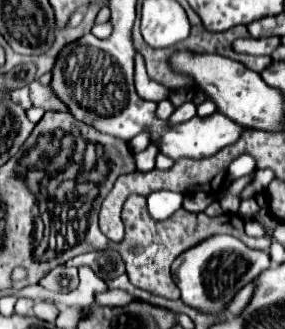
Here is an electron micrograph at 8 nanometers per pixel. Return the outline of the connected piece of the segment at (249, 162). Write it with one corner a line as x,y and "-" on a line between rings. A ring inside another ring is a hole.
241,155
229,165
229,175
227,177
231,181
235,181
239,177
245,177
245,175
253,173
253,171
255,171
255,159
251,155

